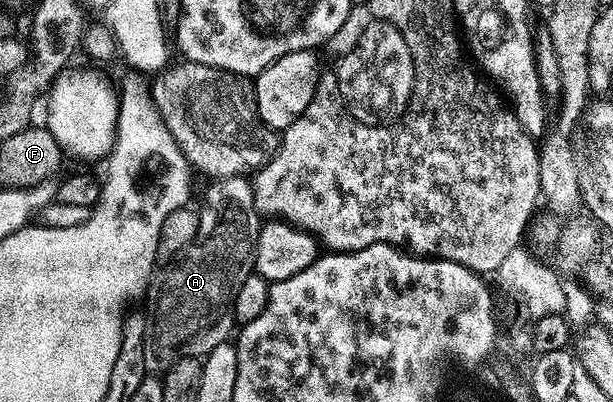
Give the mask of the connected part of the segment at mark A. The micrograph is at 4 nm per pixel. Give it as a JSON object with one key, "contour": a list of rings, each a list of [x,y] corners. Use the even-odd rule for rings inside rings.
{"contour":[[[246,176],[221,177],[210,182],[203,197],[203,209],[198,210],[197,235],[170,261],[154,274],[145,293],[145,367],[148,374],[164,375],[187,357],[205,358],[213,347],[228,340],[236,332],[235,304],[241,283],[255,272],[255,248],[259,238],[261,214],[255,205],[255,186]]]}

